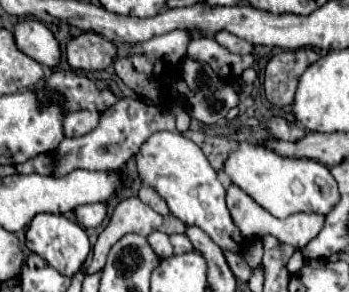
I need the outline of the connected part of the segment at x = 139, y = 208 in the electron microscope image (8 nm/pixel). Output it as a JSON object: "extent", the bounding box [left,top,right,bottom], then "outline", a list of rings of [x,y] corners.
{"extent":[85,197,185,275],"outline":[[[129,197],[117,203],[113,209],[113,215],[107,223],[107,227],[99,233],[97,243],[93,245],[93,261],[89,269],[85,271],[87,275],[97,273],[107,259],[109,249],[127,233],[137,233],[137,235],[149,235],[153,231],[163,231],[167,235],[171,233],[185,233],[183,221],[179,221],[173,215],[159,215],[153,211],[149,205],[145,205],[139,197]]]}

